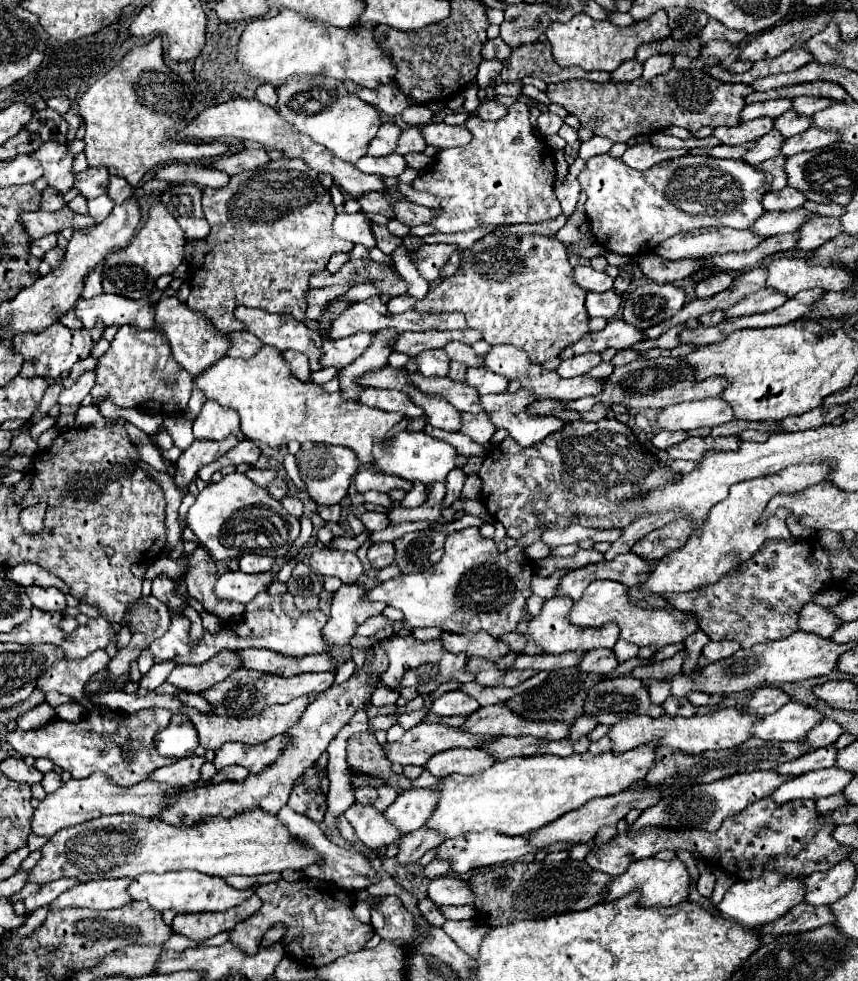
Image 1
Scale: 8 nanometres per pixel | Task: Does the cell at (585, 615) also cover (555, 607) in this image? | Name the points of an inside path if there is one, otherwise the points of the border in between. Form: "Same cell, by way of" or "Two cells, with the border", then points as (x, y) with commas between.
Two cells, with the border (574, 603), (568, 615), (571, 624), (590, 629), (599, 629), (610, 624), (617, 625), (620, 630), (620, 639)

